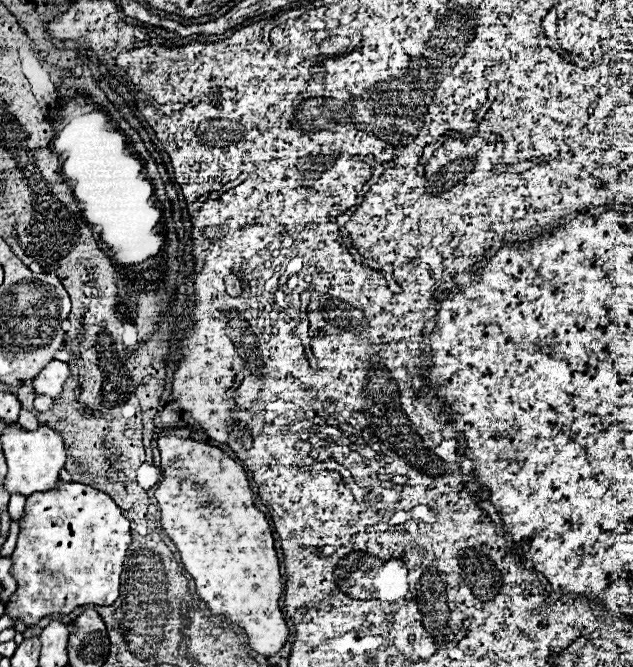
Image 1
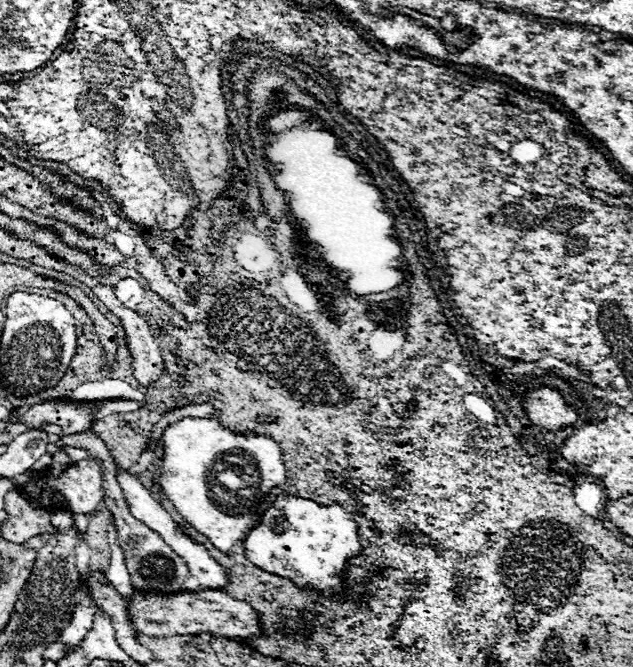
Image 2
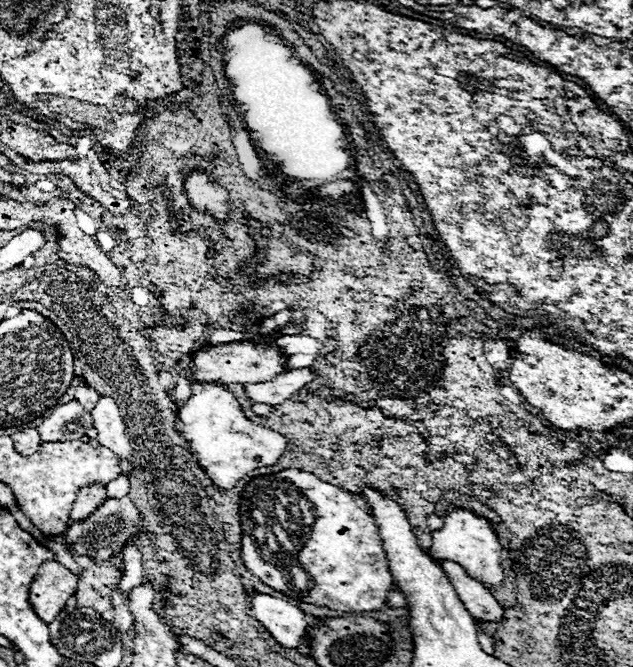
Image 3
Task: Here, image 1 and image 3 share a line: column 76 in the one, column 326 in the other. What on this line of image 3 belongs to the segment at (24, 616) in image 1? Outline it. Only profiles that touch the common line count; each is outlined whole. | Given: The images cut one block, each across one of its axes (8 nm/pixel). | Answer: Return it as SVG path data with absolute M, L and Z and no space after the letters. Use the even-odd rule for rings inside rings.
M296 468L282 470L282 472L276 472L276 474L268 474L268 476L258 476L244 488L244 494L242 494L242 500L240 500L240 520L242 520L242 560L244 560L244 566L254 576L258 576L266 586L270 586L278 592L284 592L286 596L292 596L300 602L326 606L330 610L342 610L342 612L348 612L348 614L352 614L352 612L376 612L376 610L382 610L386 606L386 596L392 588L392 574L388 570L388 558L386 558L386 552L382 548L380 528L374 522L374 518L368 514L368 510L364 506L360 506L358 498L352 496L350 492L344 492L342 488L332 486L328 482L322 482L314 474L296 470Z

